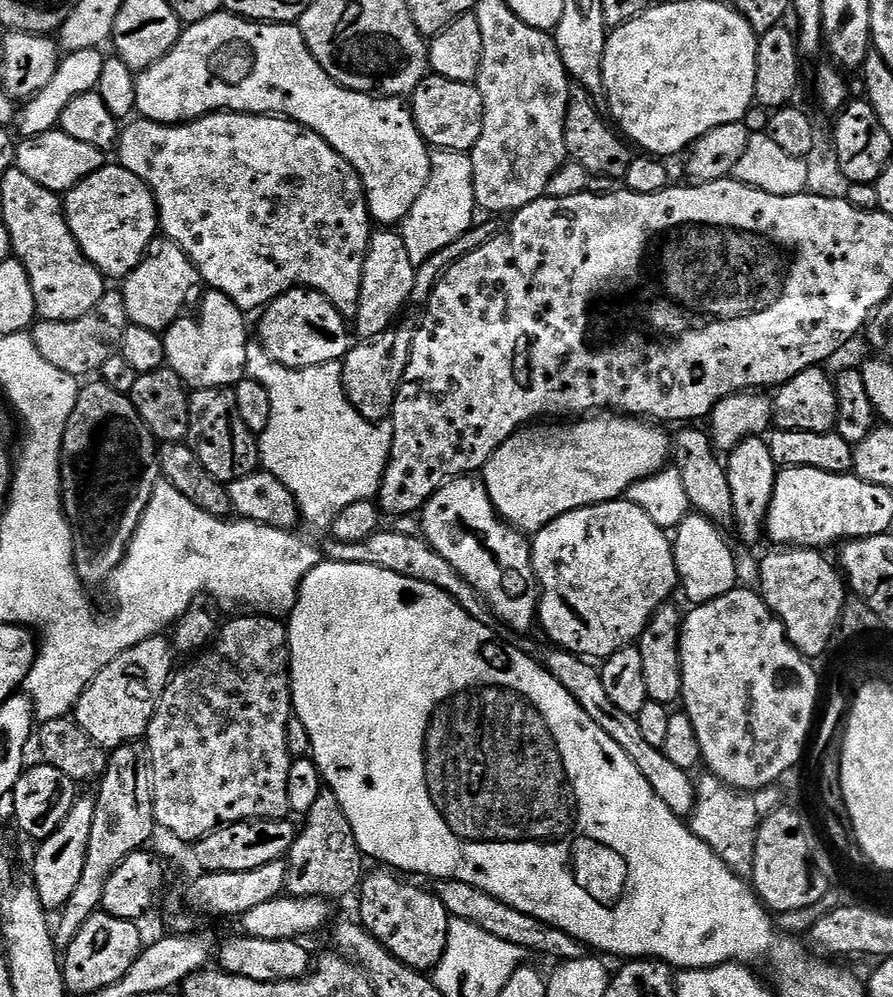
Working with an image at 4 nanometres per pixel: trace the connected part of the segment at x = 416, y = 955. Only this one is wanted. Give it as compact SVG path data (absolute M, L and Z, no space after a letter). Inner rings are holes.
M370 871L360 881L359 923L363 924L372 937L382 945L398 962L410 966L416 972L425 974L435 969L437 962L446 950L449 914L446 906L436 897L435 891L419 888L416 884L407 884L395 871Z

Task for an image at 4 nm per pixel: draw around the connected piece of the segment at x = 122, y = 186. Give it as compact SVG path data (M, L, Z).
M112 162L74 186L63 197L64 217L82 254L109 281L123 281L144 261L150 242L158 236L156 200L130 170Z

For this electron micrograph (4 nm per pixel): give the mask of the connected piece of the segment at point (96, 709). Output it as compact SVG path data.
M159 635L138 642L138 646L114 658L114 662L106 665L78 698L74 709L76 724L105 750L120 750L128 746L131 740L139 736L141 739L147 733L152 716L156 713L156 705L174 675L172 656L173 645Z

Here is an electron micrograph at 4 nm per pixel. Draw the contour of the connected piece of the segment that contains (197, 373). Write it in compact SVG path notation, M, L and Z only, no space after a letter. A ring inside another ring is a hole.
M205 291L199 300L200 313L196 317L185 314L163 333L167 367L192 390L232 388L245 379L248 371L246 350L250 337L244 325L246 313L221 292Z

